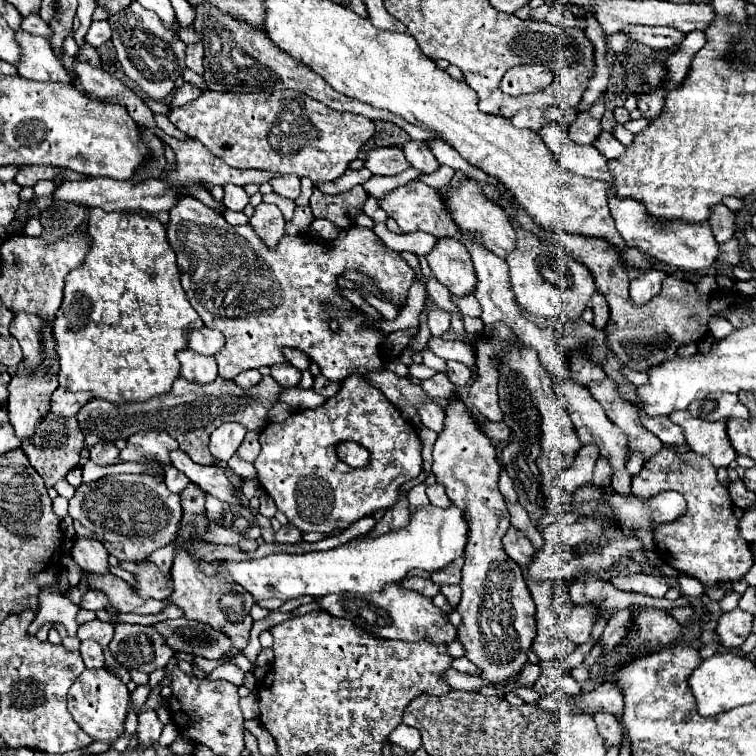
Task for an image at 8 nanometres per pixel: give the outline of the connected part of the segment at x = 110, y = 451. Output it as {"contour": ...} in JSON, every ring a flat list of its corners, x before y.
{"contour":[[99,443,99,447,89,449,91,461,97,465,113,465,119,461,119,449,111,443]]}

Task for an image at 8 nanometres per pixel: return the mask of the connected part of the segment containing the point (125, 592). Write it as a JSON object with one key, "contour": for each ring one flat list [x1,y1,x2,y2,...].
{"contour":[[87,575,91,589,105,591,111,607,121,613,137,613,137,615,159,615,165,607,171,605,169,599,143,599,129,583,115,575]]}

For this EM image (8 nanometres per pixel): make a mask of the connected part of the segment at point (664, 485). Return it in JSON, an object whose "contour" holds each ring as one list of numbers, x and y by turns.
{"contour":[[663,447,655,459,649,459,643,465,643,471,633,477,633,495,641,501,651,499,663,491,679,491,687,501,687,511,673,523,657,525,655,549,663,563,671,565,679,573,697,577,705,587,733,583,747,575,747,571,755,565,751,543,741,537,739,519,733,513,733,501,729,497,727,487,717,481,717,469,707,463,701,455,687,453,683,459,671,451,671,447]]}

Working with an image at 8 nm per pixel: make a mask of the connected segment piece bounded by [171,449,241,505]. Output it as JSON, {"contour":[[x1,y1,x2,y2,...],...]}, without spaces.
{"contour":[[181,449,171,451,171,461,173,467,183,471,193,483,197,483,205,493,223,499,225,503,235,503,241,505,241,497,235,495,233,483,225,475,225,467,215,467,215,465,197,465,193,463]]}

